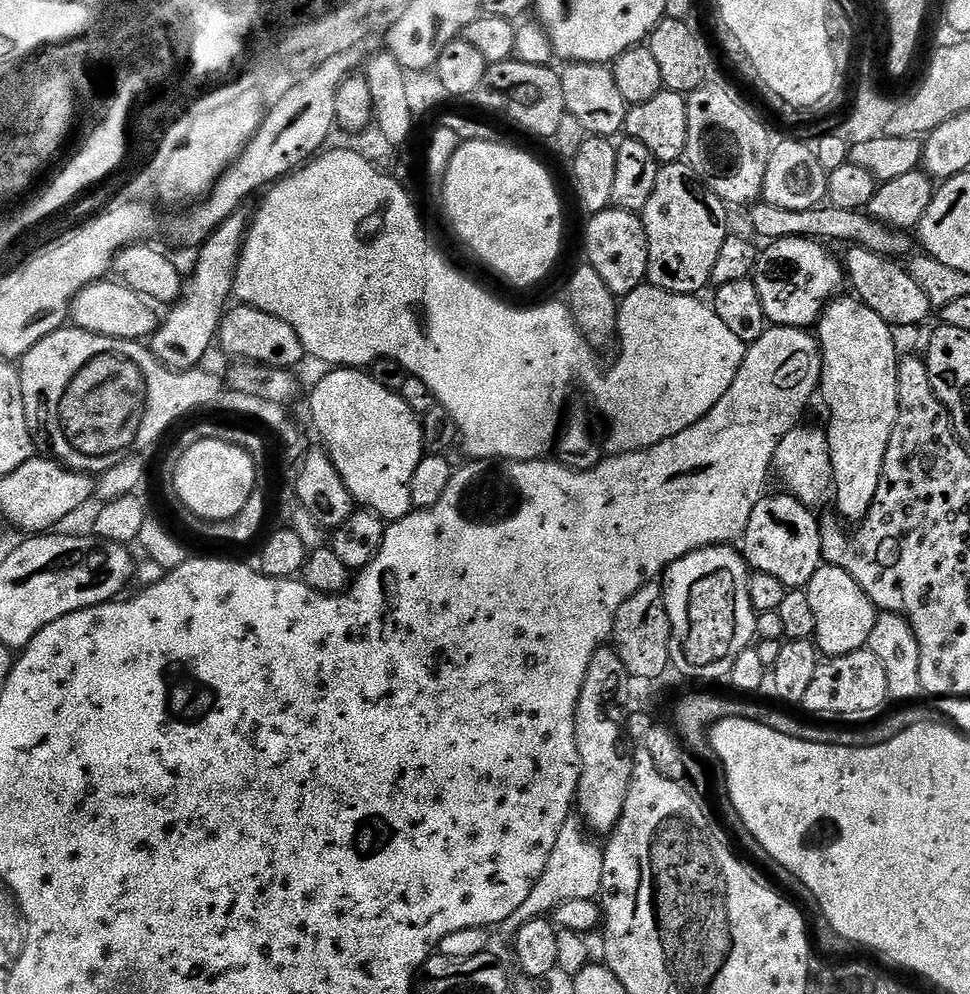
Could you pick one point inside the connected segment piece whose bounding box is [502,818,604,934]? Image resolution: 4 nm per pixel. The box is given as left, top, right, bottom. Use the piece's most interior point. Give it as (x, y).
(573, 872)

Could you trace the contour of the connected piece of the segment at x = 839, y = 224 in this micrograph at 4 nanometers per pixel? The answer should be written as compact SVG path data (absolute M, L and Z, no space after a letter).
M757 202L747 209L748 224L764 239L764 242L785 240L795 236L803 236L806 240L837 240L843 246L865 248L889 258L900 258L908 248L908 240L903 231L881 224L872 219L867 211L842 210L831 206L821 206L810 210L782 210L773 204Z

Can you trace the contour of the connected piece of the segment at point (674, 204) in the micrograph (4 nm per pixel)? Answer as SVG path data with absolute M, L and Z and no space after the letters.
M677 162L663 165L654 182L654 194L650 194L650 202L646 202L642 219L648 243L648 279L647 283L654 288L667 292L677 292L683 296L696 296L712 281L714 262L718 262L718 254L722 251L722 242L730 235L728 216L723 200L713 196L703 184L697 180L687 163Z

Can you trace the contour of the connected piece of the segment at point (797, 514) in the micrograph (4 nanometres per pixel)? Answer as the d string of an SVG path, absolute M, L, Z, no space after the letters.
M791 494L783 495L765 495L758 506L754 506L754 514L750 514L742 537L742 555L752 572L771 574L789 590L804 590L822 567L820 520L809 505Z

